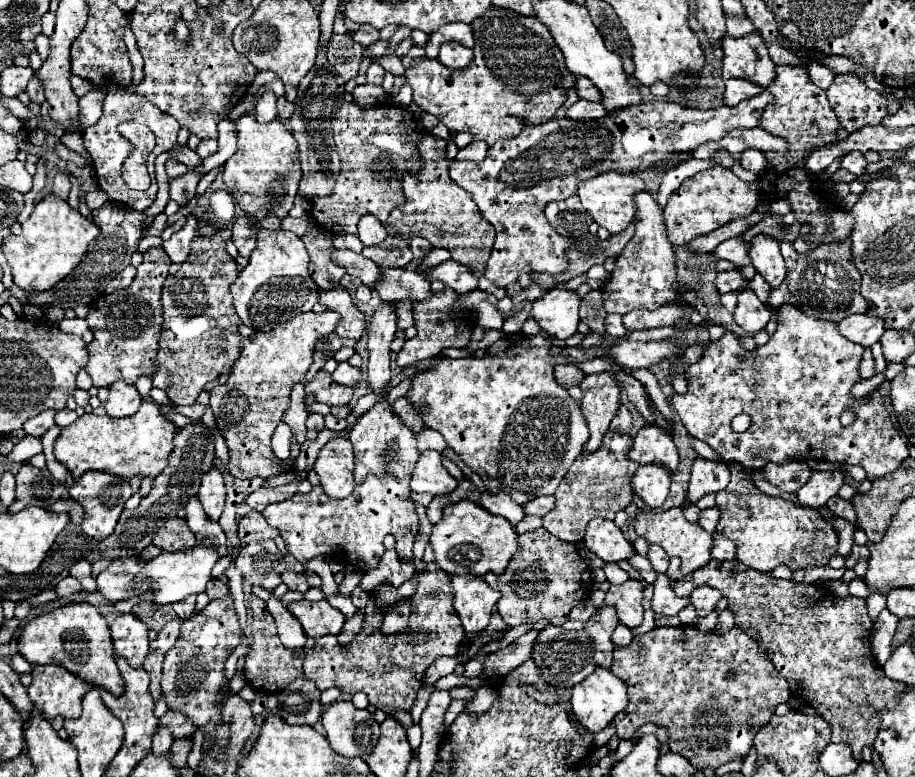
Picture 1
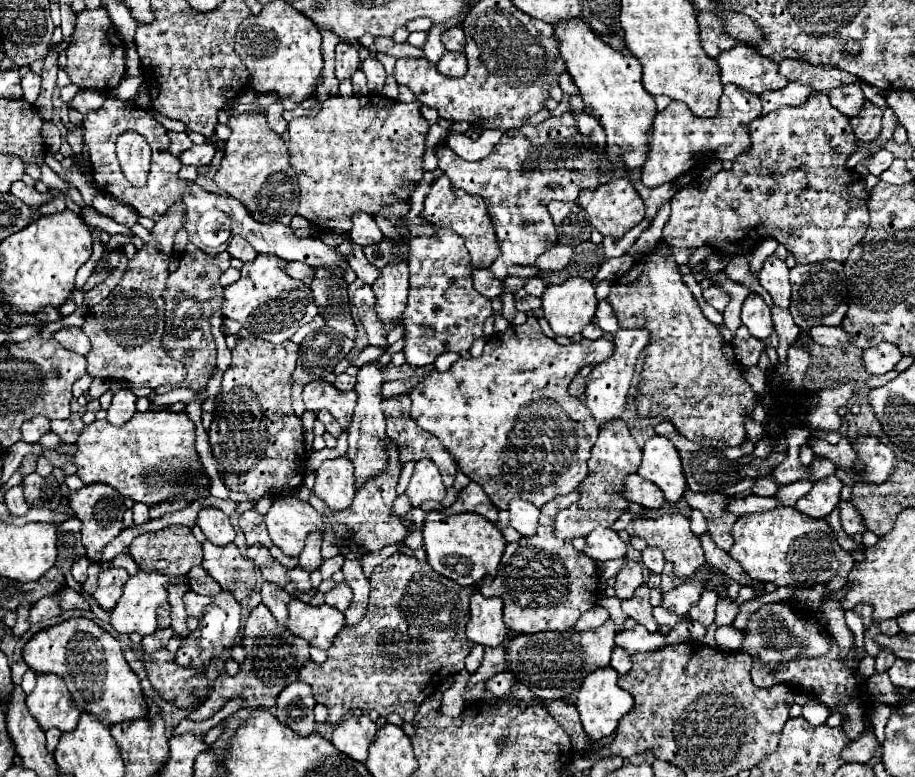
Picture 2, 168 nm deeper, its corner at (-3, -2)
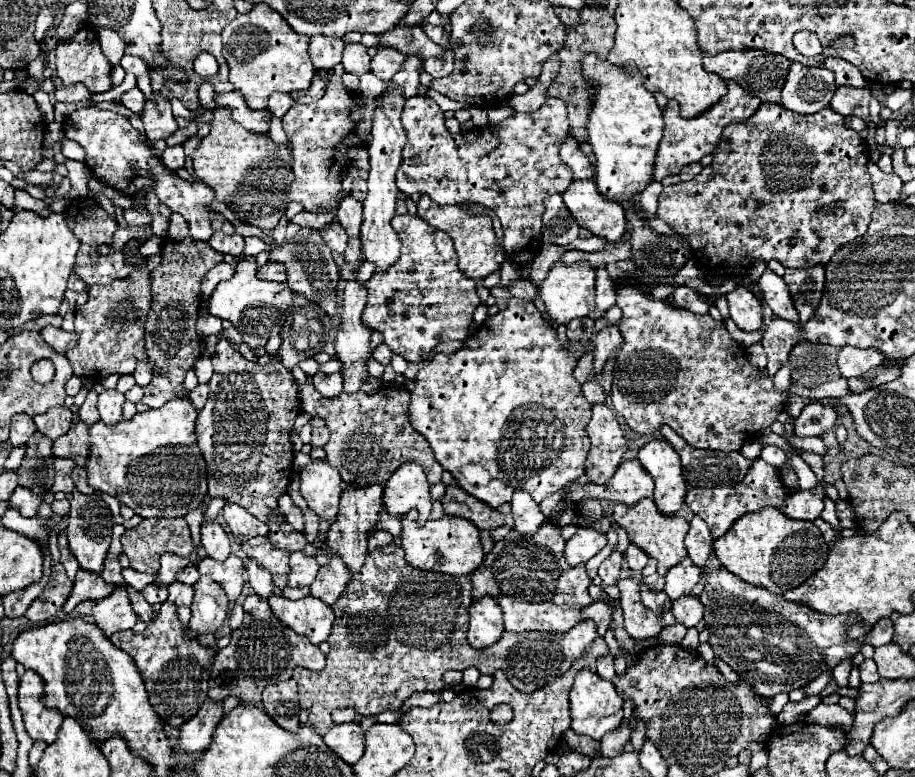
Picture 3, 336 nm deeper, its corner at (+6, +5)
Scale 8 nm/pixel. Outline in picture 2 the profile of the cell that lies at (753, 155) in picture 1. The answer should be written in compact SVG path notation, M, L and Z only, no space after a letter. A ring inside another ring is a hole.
M724 85L720 97L720 111L712 118L696 117L686 103L672 101L654 119L652 147L642 167L642 183L646 187L658 187L672 183L682 173L692 171L697 163L706 165L710 160L736 159L738 155L750 151L750 121L762 115L762 101L758 95L744 91L738 85Z

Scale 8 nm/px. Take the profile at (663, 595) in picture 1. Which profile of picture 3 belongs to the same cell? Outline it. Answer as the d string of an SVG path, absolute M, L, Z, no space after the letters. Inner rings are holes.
M685 558L681 560L675 568L669 568L669 572L665 574L665 592L671 600L675 600L677 596L685 596L693 590L693 586L699 582L701 576L701 568L695 566L693 560Z

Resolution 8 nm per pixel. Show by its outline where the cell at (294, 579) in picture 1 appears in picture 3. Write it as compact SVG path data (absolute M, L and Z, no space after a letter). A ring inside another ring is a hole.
M293 552L291 554L291 572L289 572L289 586L291 588L301 588L301 586L311 586L315 576L317 576L319 564L313 556L305 556L303 552Z

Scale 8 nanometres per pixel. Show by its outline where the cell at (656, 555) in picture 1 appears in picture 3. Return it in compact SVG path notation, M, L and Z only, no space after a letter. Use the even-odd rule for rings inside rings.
M629 544L629 548L623 552L623 556L625 556L627 566L629 566L631 570L641 570L641 568L645 568L645 564L647 564L647 560L649 560L649 556L647 556L645 552L641 552L635 544Z

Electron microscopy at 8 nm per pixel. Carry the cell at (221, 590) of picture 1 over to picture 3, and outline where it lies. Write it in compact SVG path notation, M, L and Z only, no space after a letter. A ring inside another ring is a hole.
M187 566L183 572L179 572L177 574L177 580L179 582L185 582L185 584L195 584L197 582L197 578L199 578L199 572L197 572L197 566Z

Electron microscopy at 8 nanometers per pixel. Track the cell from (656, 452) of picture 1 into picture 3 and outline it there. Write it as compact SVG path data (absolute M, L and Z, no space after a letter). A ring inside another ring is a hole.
M651 440L639 450L639 462L655 480L653 502L659 512L673 516L685 502L687 484L683 478L683 468L677 452L665 440Z

